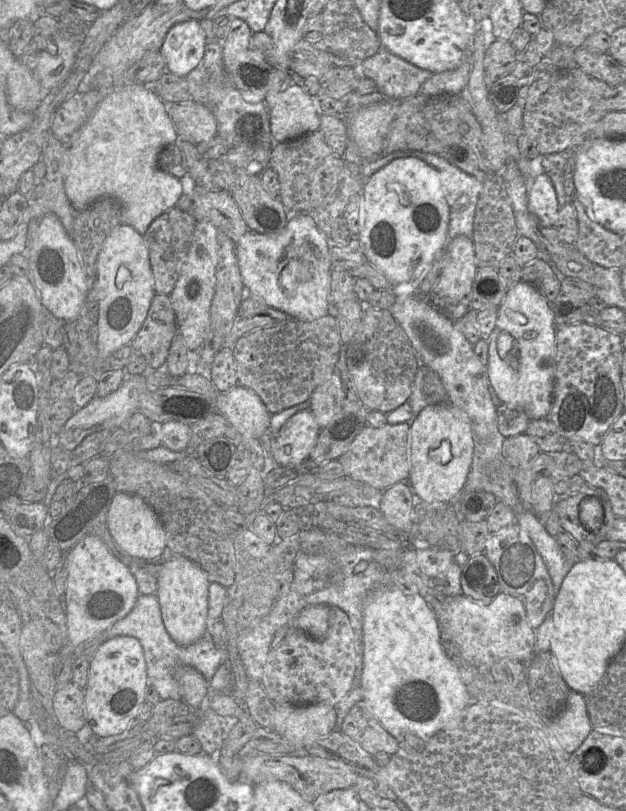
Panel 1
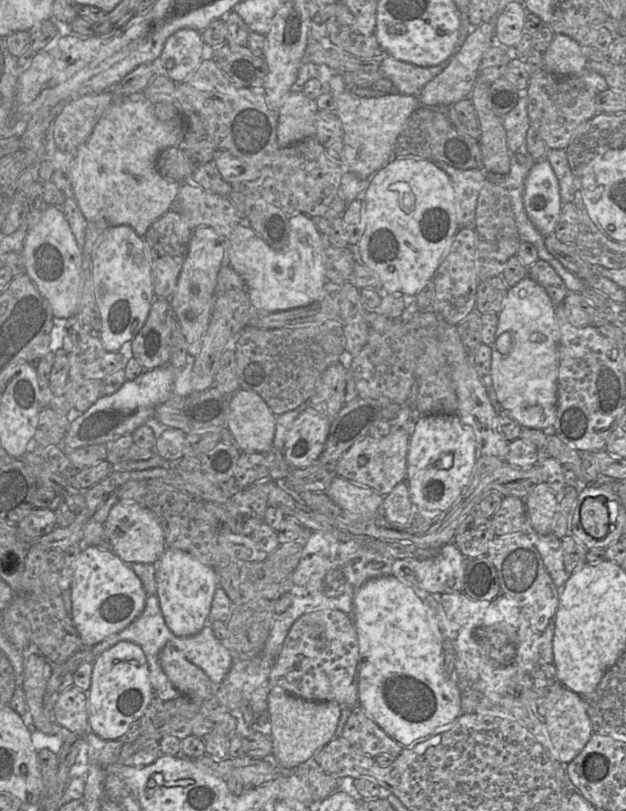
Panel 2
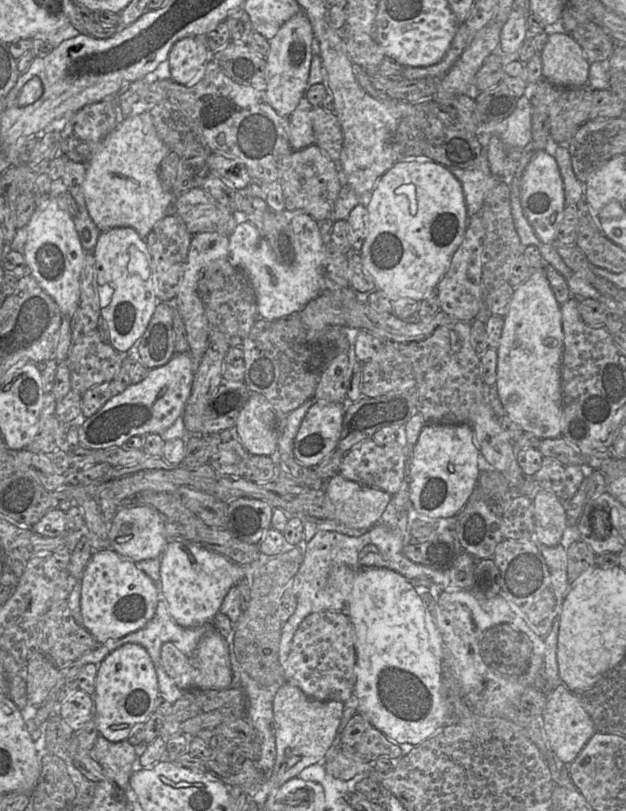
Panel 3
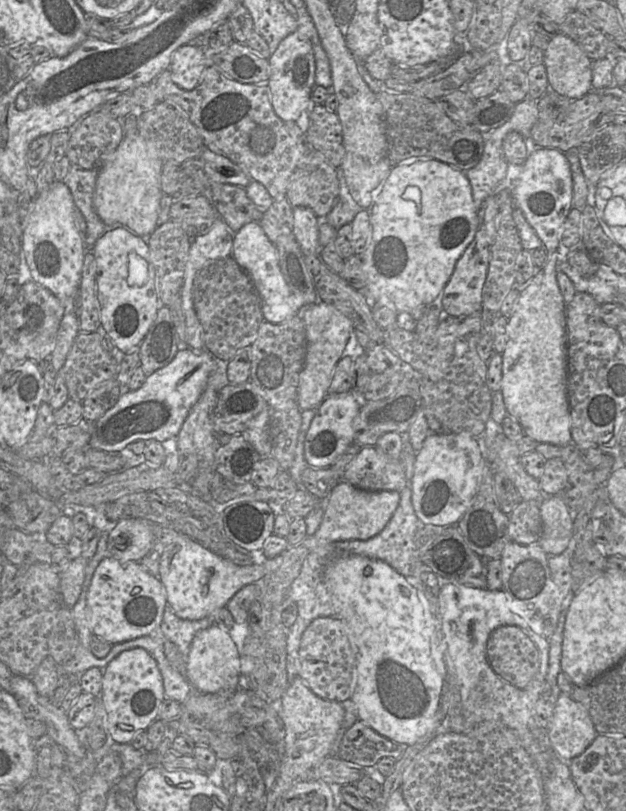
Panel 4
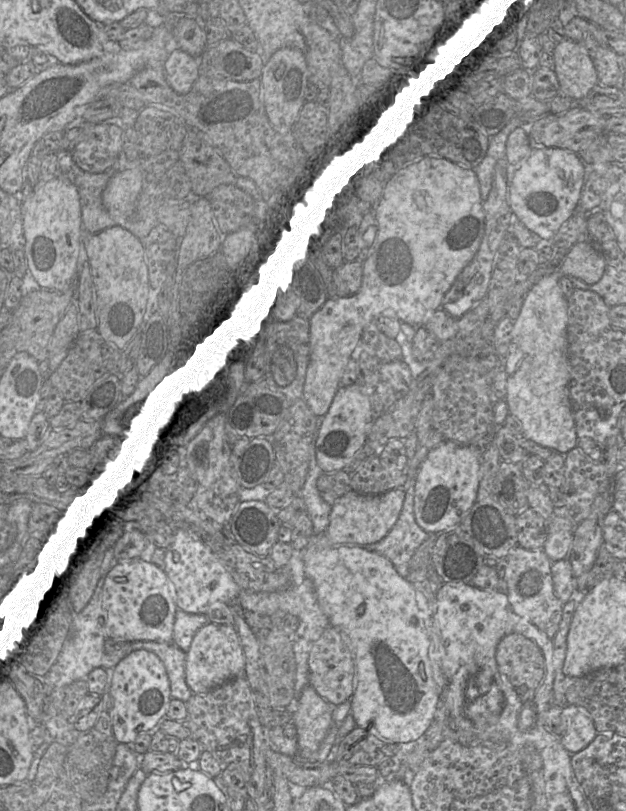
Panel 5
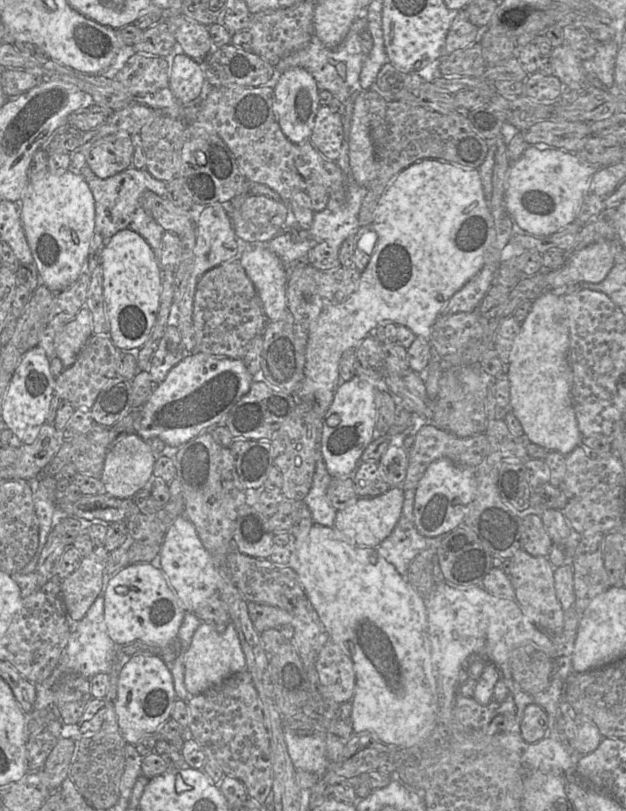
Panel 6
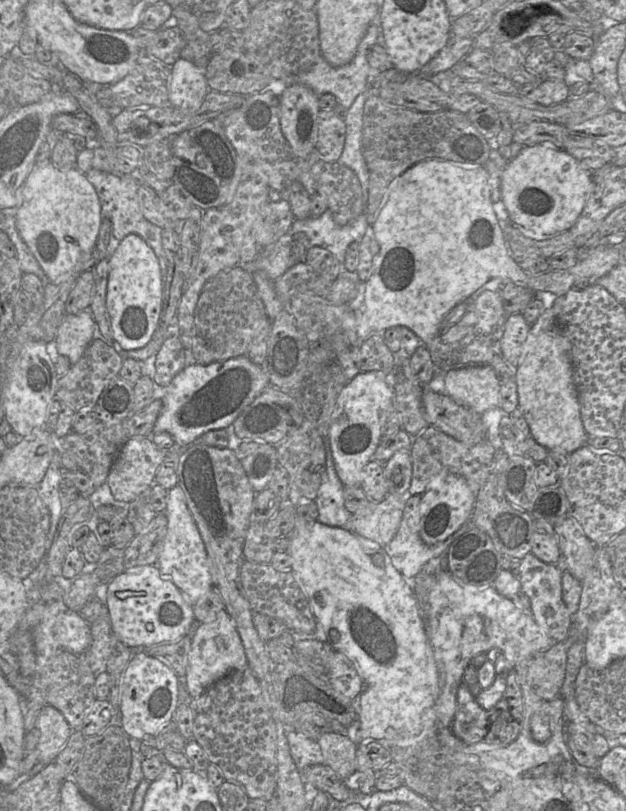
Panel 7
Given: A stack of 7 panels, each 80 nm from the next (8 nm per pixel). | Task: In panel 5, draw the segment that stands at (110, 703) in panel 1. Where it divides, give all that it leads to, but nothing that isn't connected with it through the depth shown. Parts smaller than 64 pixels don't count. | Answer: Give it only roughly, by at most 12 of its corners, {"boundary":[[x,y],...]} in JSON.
{"boundary":[[138,649],[110,671],[118,743],[153,734],[172,699],[163,662]]}

